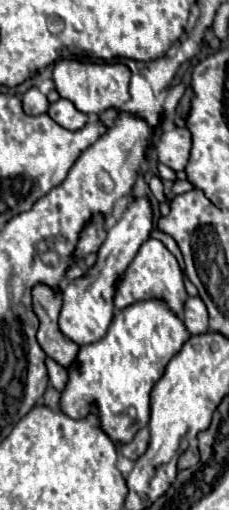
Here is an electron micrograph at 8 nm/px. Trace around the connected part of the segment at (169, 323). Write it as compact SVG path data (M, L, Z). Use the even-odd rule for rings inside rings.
M161 300L135 302L123 310L115 310L105 338L95 344L81 346L75 362L67 368L69 380L61 392L61 412L81 420L89 416L93 408L101 430L113 442L127 444L133 440L137 430L147 426L151 388L161 378L165 364L169 364L169 360L181 350L187 338L189 330L185 324L179 316L169 312ZM129 408L135 408L135 420L129 418Z

